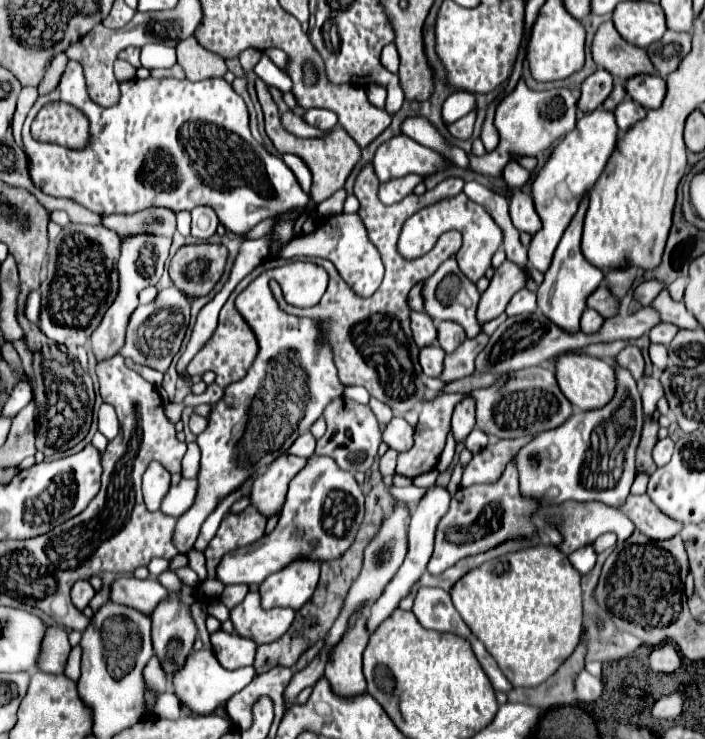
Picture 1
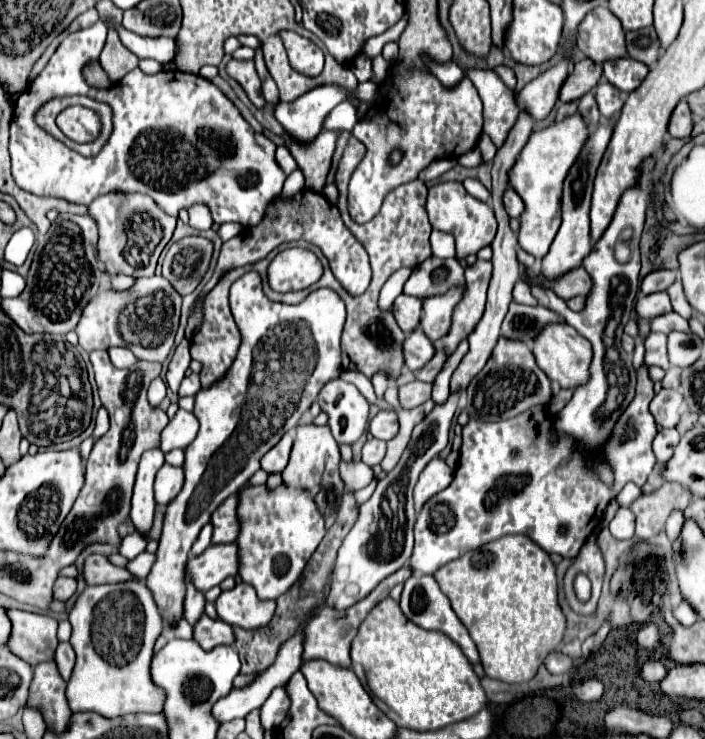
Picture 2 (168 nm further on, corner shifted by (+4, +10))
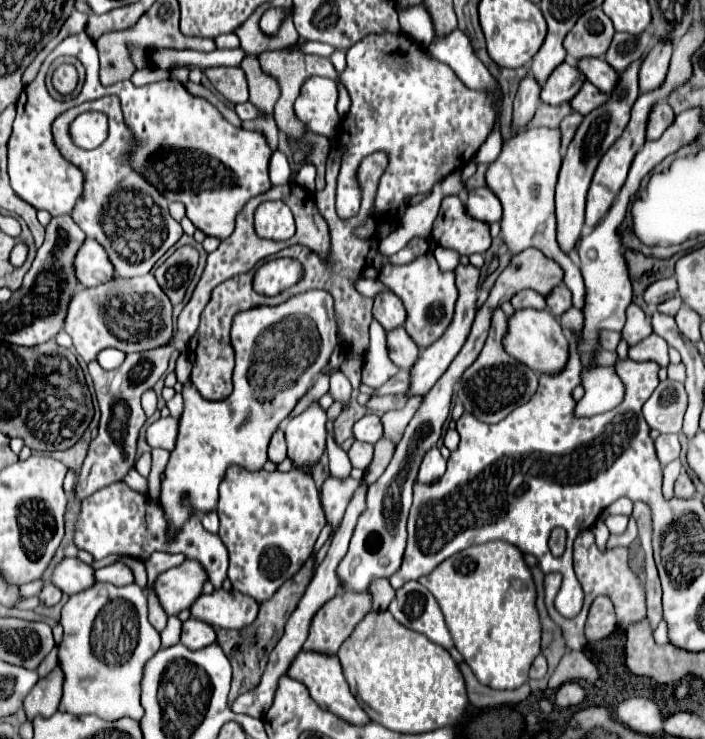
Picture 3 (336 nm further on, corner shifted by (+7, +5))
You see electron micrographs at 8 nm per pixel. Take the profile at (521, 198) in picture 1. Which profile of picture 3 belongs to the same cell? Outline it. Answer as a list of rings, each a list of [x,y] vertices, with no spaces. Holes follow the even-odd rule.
[[[487,187],[473,189],[469,191],[465,201],[465,213],[477,221],[495,223],[501,217],[501,205],[499,199]]]

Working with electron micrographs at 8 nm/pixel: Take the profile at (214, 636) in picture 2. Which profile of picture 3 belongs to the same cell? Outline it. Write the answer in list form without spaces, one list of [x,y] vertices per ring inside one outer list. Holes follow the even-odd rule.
[[[189,617],[181,627],[181,643],[189,649],[203,649],[215,643],[215,631],[211,625]]]

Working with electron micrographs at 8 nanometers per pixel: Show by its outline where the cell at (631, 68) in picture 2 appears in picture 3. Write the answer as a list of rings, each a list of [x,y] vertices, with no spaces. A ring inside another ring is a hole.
[[[593,57],[579,59],[577,69],[587,77],[587,81],[591,81],[603,93],[609,93],[611,85],[615,85],[617,73],[603,59],[593,59]]]

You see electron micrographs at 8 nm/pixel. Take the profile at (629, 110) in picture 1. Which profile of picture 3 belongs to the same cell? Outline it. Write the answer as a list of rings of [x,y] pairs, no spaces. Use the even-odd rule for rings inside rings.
[[[589,81],[583,83],[583,87],[579,89],[579,93],[569,101],[573,111],[581,113],[581,115],[587,115],[591,113],[593,109],[597,109],[599,105],[603,105],[603,101],[607,99],[607,95],[599,89],[595,89],[595,85],[591,85]]]

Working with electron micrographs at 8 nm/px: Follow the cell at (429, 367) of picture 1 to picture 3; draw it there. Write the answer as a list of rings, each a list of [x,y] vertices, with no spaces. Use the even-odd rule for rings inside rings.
[[[403,327],[387,331],[387,351],[389,359],[401,369],[411,369],[415,357],[419,355],[419,347],[411,341],[411,337],[407,337],[407,333],[403,333]]]

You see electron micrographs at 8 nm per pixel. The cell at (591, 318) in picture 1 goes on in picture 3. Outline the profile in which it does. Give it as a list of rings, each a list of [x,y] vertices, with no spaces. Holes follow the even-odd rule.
[[[557,285],[545,299],[547,299],[547,309],[555,317],[561,317],[571,307],[571,291],[565,285]]]

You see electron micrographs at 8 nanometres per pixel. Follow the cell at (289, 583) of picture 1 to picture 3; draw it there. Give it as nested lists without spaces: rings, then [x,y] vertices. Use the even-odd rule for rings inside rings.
[[[231,465],[225,471],[225,477],[219,485],[217,513],[219,513],[219,521],[221,521],[219,537],[223,539],[223,543],[229,549],[227,577],[237,591],[253,597],[257,603],[273,597],[275,589],[279,589],[285,581],[289,581],[299,571],[299,567],[309,559],[313,545],[315,545],[321,529],[325,527],[325,515],[321,509],[315,481],[313,481],[313,477],[305,475],[299,469],[291,469],[287,473],[283,473],[283,471],[267,473],[265,469],[247,471],[243,467]]]

